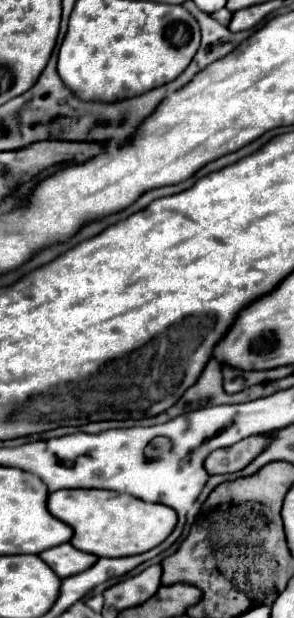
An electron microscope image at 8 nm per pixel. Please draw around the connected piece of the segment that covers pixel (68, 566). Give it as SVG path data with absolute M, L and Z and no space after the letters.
M60 544L56 548L44 550L44 552L40 552L40 558L60 578L68 578L68 576L80 574L80 572L92 568L92 564L96 564L96 560L98 560L98 556L88 554L88 552L80 552L78 548L72 548L72 544Z

